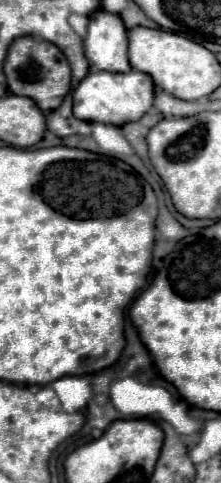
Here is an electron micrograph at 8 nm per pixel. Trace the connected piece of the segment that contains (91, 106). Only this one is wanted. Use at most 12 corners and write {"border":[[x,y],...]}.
{"border":[[91,72],[73,114],[123,126],[153,106],[151,76]]}

